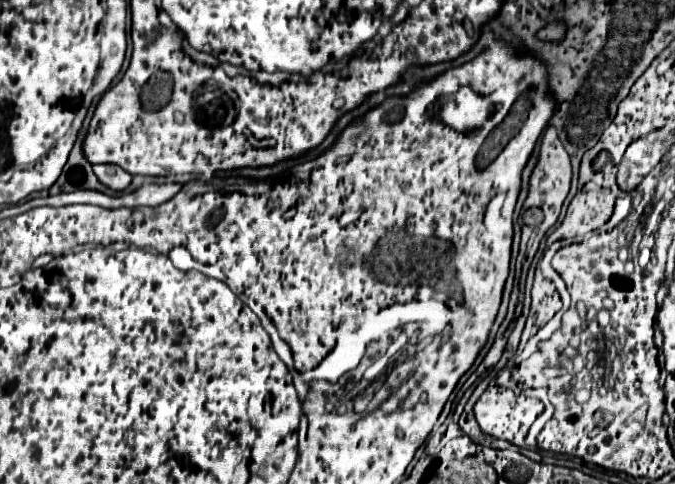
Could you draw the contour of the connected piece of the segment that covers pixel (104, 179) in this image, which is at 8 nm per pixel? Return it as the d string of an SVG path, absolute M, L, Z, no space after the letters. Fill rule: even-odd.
M95 165L93 173L97 175L97 179L105 187L109 187L113 191L125 191L133 181L133 177L127 171L123 171L121 167L117 167L117 165Z

